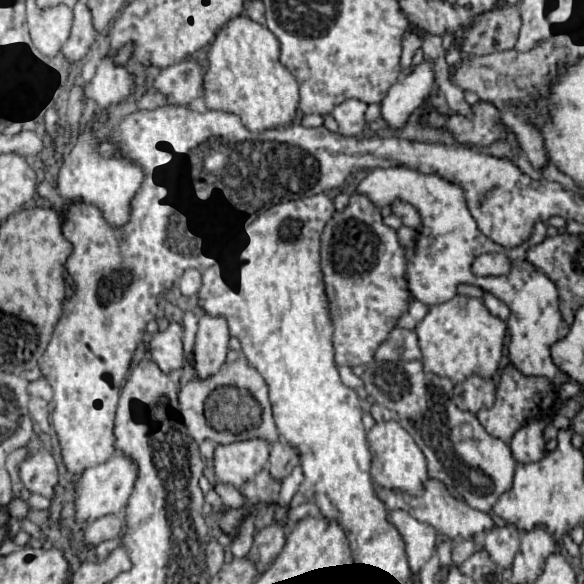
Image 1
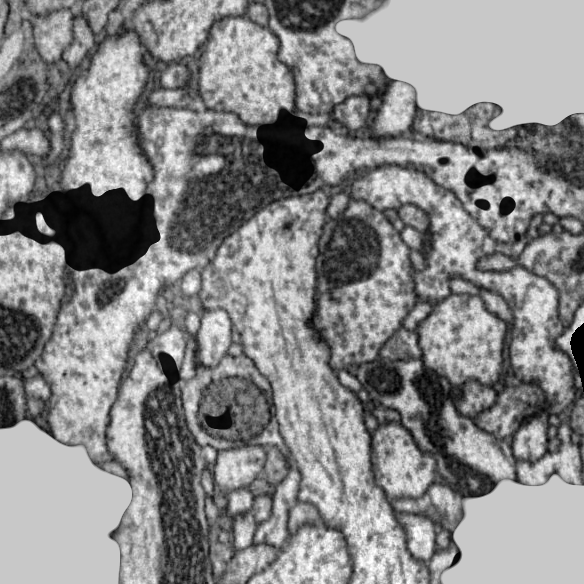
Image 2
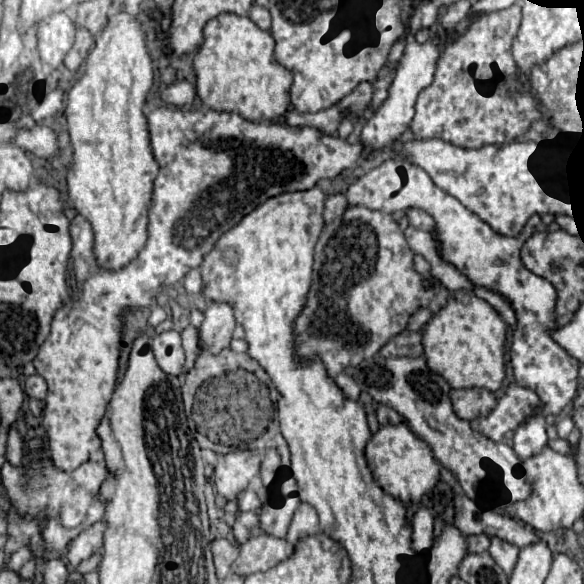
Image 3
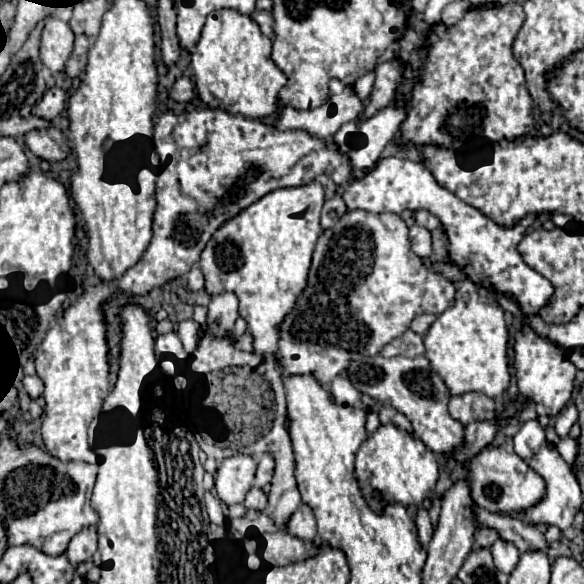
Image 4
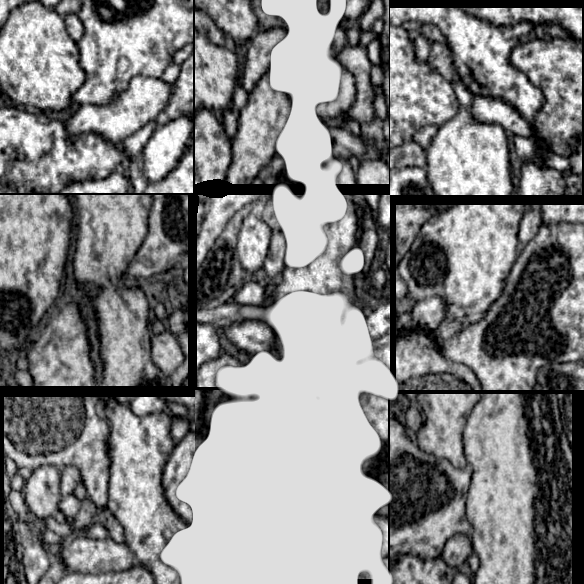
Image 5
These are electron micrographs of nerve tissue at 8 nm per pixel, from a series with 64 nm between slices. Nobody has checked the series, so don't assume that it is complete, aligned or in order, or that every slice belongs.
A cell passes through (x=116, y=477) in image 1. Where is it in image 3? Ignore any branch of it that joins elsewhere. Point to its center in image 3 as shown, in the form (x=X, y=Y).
(x=67, y=502)

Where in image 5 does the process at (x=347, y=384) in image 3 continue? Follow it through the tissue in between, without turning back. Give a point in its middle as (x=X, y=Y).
(x=145, y=403)

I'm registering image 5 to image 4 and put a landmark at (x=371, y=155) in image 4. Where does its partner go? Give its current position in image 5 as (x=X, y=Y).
(x=174, y=153)

